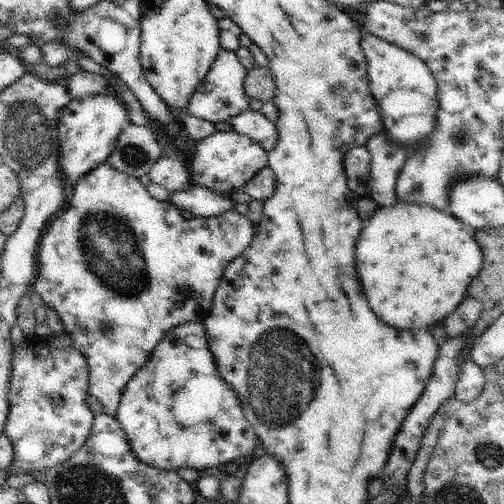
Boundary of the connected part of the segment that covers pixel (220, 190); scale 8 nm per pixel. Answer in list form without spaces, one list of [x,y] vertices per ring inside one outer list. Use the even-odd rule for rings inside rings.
[[[216,131],[211,137],[197,142],[194,158],[189,169],[191,182],[222,196],[231,197],[234,190],[243,190],[247,182],[254,178],[268,164],[267,152],[249,136],[229,132]]]

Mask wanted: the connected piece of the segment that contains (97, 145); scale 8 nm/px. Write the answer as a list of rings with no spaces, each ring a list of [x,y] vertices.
[[[96,95],[82,99],[81,101],[71,100],[62,111],[60,120],[57,122],[57,141],[59,142],[59,167],[63,173],[63,187],[66,189],[65,205],[70,196],[73,186],[86,174],[96,167],[107,162],[109,154],[114,150],[116,141],[124,126],[129,122],[129,110],[126,104],[114,95]]]

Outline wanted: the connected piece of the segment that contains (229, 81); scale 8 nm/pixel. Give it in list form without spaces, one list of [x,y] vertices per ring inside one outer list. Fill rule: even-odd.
[[[221,48],[202,84],[197,86],[195,93],[190,97],[187,106],[190,114],[218,124],[246,112],[250,109],[251,101],[244,90],[246,75],[247,70],[242,66],[236,52]]]

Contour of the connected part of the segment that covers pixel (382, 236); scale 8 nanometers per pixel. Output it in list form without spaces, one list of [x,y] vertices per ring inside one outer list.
[[[396,203],[390,208],[378,207],[356,242],[356,272],[362,282],[370,310],[385,325],[405,331],[428,331],[444,322],[467,297],[467,288],[477,277],[484,257],[475,239],[475,229],[428,205]]]

